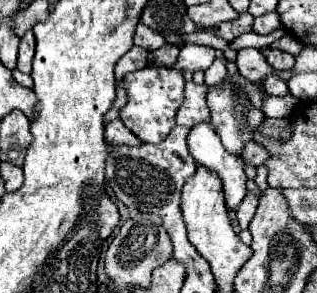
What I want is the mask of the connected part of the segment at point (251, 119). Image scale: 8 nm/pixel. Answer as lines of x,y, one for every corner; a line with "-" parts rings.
228,61
227,65
228,73
227,77
217,83
217,85
211,85
209,87
209,93
207,93
207,107
211,111
211,123
217,131
217,135
221,137
221,143
227,151
231,151
233,155
239,155
241,157
241,151
243,147
253,141
253,131
261,125
261,121
265,119
265,113
263,113
263,101
269,97
265,87
263,87
263,81
259,83
251,83
247,79
241,77
236,63

